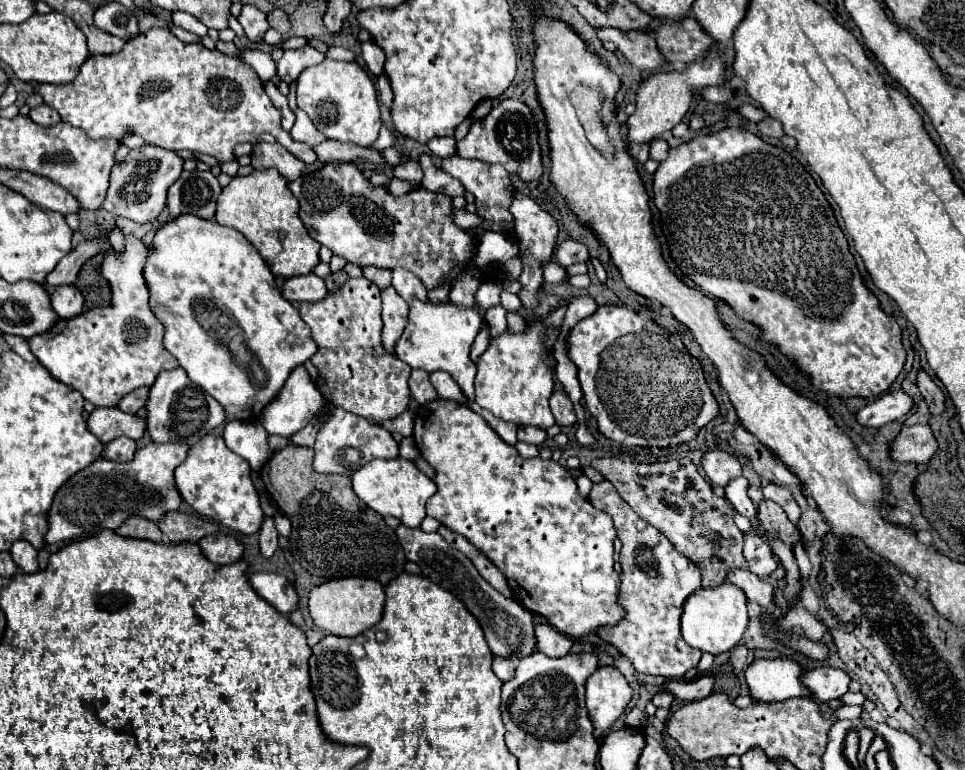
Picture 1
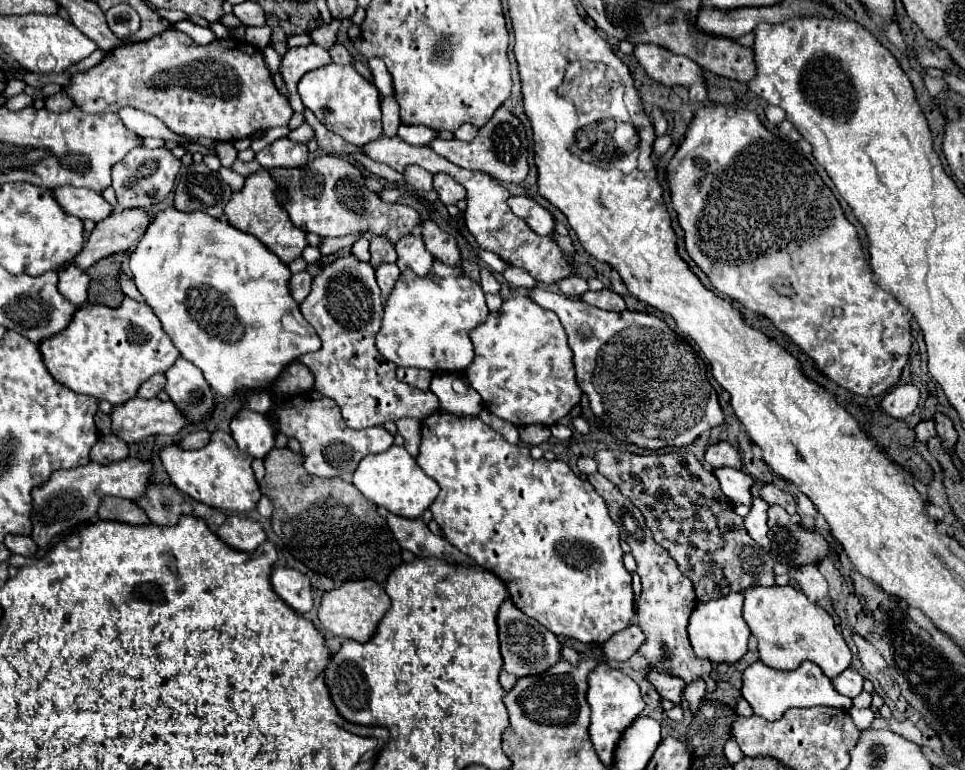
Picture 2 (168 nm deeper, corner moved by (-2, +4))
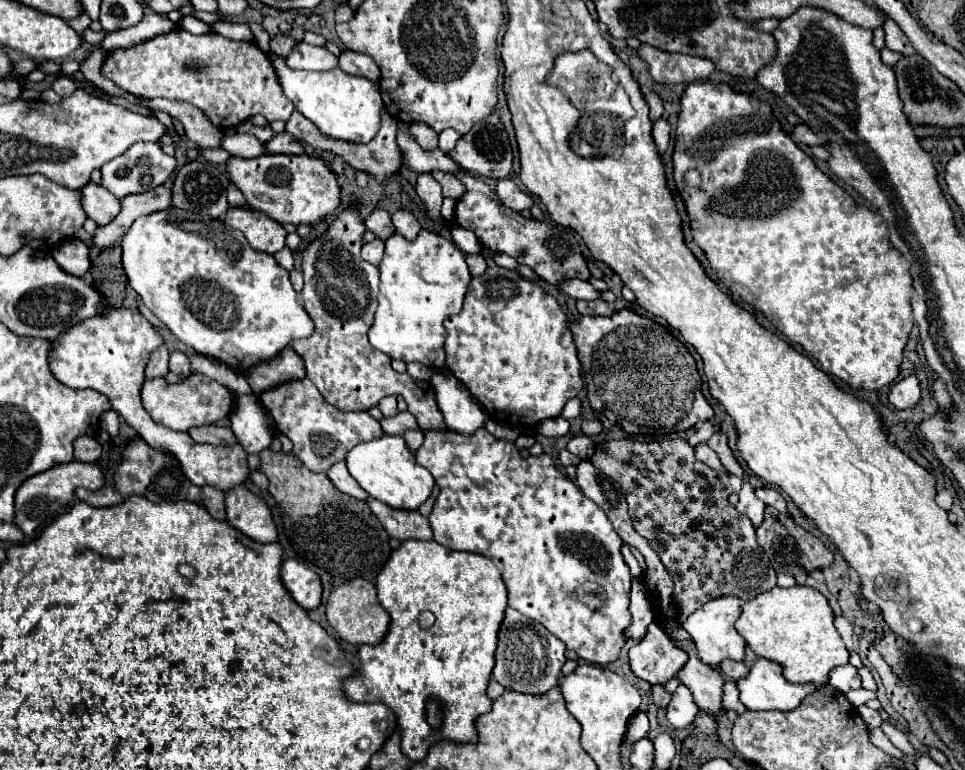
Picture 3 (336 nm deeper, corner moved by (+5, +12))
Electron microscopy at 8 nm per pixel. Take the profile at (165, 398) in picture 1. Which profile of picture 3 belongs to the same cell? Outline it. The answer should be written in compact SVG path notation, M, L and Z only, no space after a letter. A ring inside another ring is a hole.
M173 351L173 353L169 355L169 371L173 371L175 375L189 377L189 375L191 375L191 365L189 365L189 359L187 359L181 351Z

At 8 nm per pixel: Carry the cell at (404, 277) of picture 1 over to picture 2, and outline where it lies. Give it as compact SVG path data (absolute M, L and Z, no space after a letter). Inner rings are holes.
M404 235L404 237L400 237L398 243L396 243L396 251L398 251L396 265L400 269L410 267L416 275L426 275L432 269L434 257L426 251L424 241L420 239L420 235Z

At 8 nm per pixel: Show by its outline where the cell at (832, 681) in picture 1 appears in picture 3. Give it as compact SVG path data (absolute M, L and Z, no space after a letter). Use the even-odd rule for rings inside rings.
M841 665L829 673L829 685L835 687L837 691L845 693L849 689L859 689L861 687L861 677L853 665Z

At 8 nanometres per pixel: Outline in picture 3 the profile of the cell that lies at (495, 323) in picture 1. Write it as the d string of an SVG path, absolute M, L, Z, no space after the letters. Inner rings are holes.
M453 227L451 229L453 241L455 245L465 253L465 255L479 255L481 253L481 243L479 239L473 235L473 231L467 231L463 227Z

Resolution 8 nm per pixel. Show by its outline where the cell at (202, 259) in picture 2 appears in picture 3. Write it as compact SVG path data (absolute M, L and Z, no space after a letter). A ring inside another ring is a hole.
M175 207L139 217L123 237L123 269L129 285L141 295L143 303L189 351L221 361L239 373L273 359L273 355L289 347L291 341L313 335L313 321L289 283L289 271L283 269L273 255L253 251L241 231L219 219L203 219ZM185 219L207 223L207 235L185 231Z

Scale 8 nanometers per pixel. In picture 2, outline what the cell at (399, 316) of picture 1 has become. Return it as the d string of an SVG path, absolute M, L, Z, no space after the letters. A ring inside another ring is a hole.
M382 263L376 267L376 281L378 287L382 289L382 299L388 299L388 291L392 291L396 277L400 277L400 269L396 263Z

